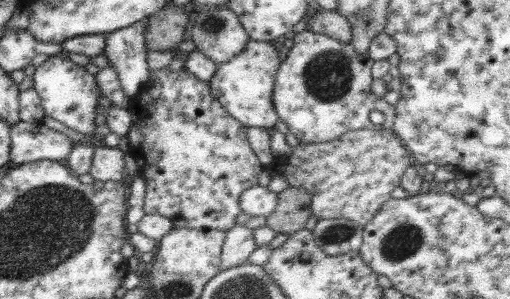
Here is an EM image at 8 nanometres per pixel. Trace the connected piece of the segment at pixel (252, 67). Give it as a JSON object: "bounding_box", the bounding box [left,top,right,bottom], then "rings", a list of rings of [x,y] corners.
{"bounding_box":[209,38,280,129],"rings":[[[249,38],[240,54],[234,55],[227,63],[219,64],[217,73],[209,81],[211,96],[221,103],[227,114],[243,123],[243,126],[274,129],[279,117],[273,106],[273,89],[280,65],[277,48],[269,42]]]}

